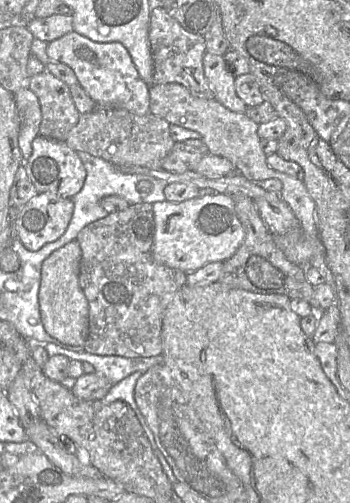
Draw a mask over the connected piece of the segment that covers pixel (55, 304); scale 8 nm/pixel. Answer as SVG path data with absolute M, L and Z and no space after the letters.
M74 240L55 250L41 267L39 308L46 332L62 343L83 347L89 333L89 304L79 284L81 247Z

